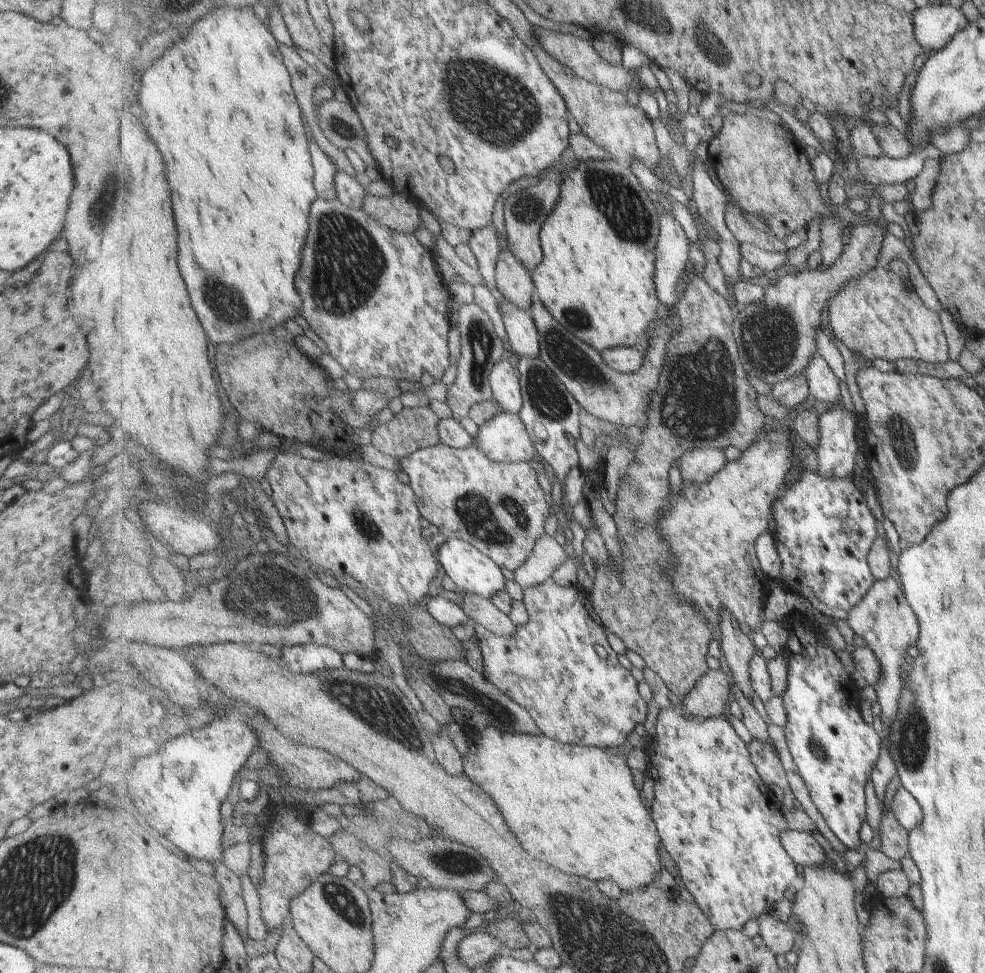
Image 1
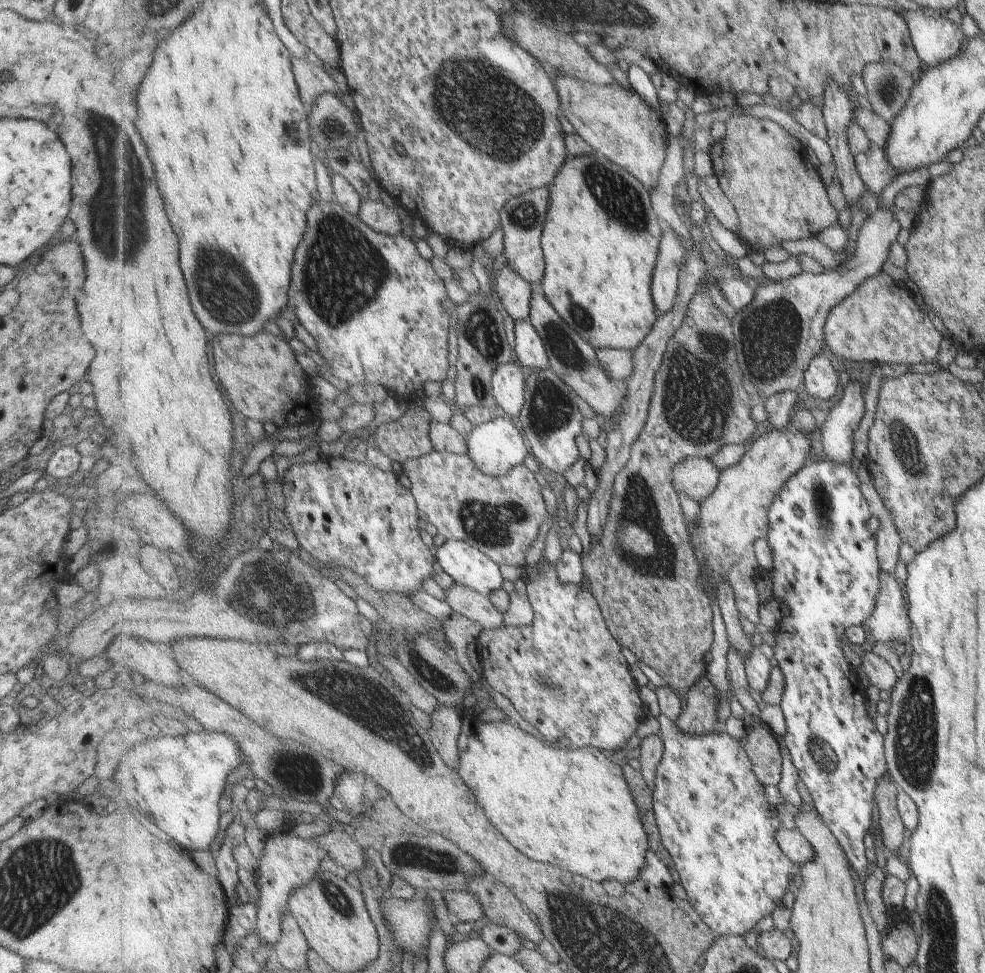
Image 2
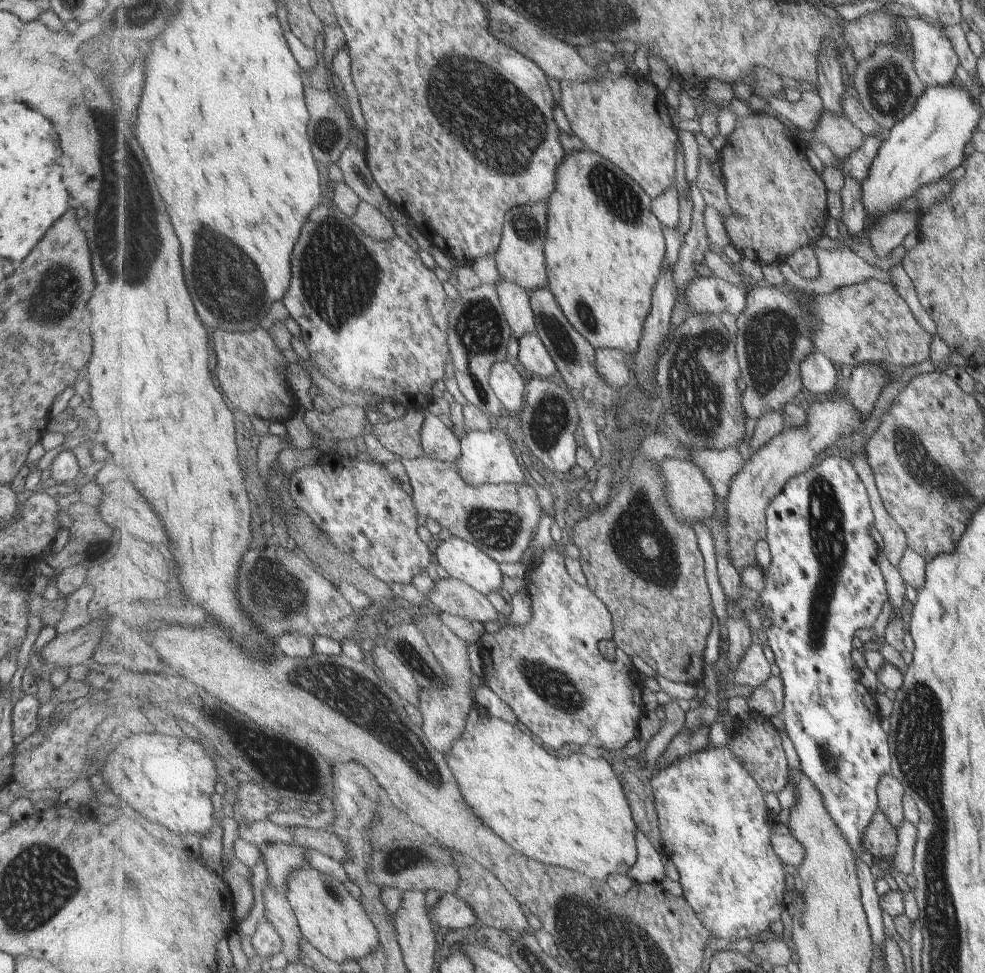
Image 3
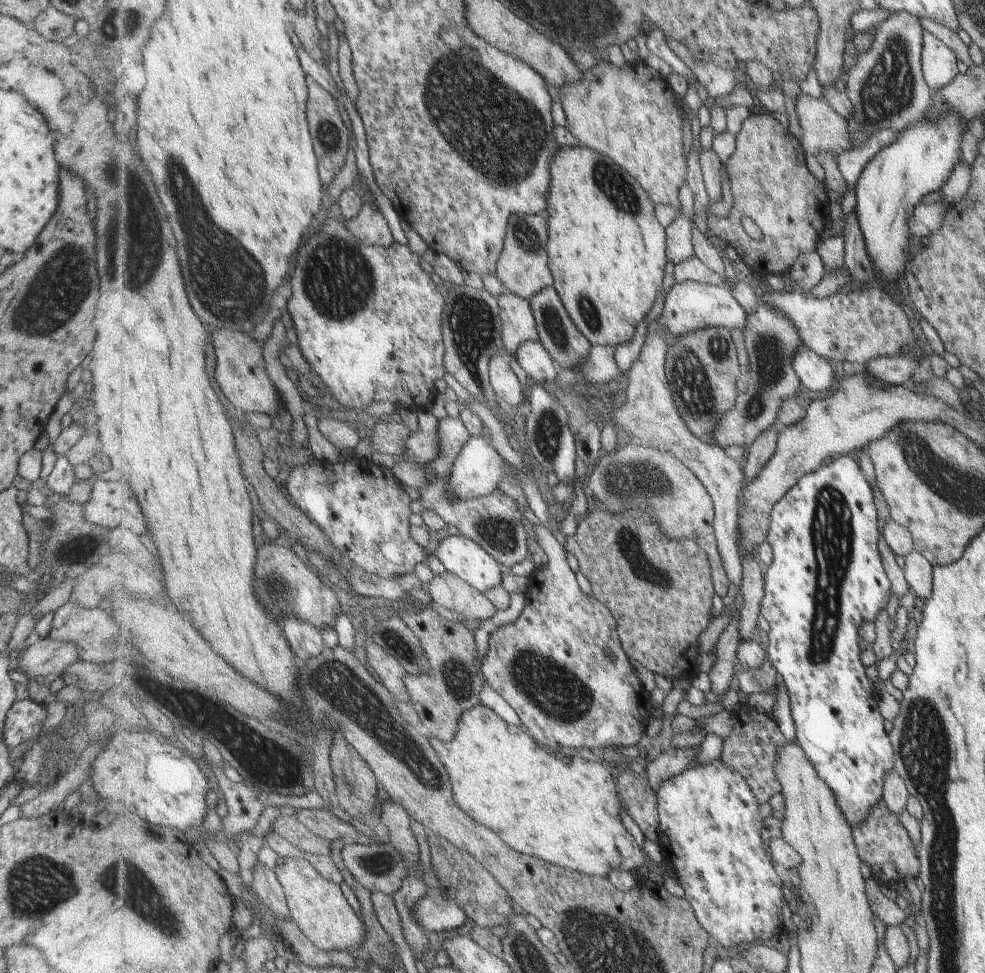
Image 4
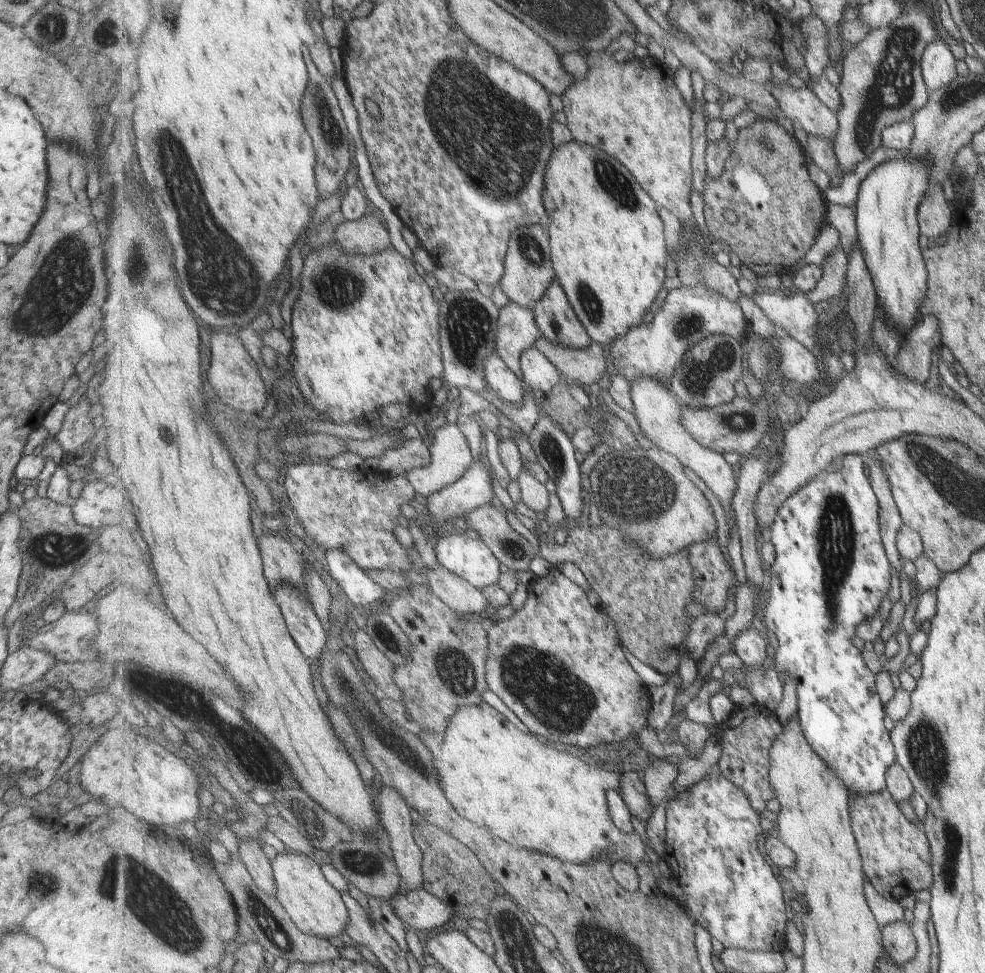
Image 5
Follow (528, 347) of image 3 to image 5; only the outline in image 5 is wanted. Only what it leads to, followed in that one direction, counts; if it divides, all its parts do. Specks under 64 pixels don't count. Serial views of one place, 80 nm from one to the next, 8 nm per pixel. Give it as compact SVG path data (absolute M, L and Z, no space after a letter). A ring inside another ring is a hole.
M536 345L521 354L521 366L524 382L533 391L542 392L546 396L555 385L562 385L557 366Z

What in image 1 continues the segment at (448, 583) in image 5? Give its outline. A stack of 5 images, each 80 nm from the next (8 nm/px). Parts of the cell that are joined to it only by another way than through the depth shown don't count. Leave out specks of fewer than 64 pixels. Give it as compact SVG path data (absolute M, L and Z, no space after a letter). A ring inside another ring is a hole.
M460 593L462 601L458 605L468 614L469 619L504 637L515 634L516 624L508 614L504 614L492 604L491 599L486 599L477 593Z

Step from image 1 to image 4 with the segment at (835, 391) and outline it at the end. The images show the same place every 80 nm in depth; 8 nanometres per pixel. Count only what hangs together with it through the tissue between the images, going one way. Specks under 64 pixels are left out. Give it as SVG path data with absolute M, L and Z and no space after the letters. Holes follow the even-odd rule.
M804 345L793 354L793 372L797 374L801 386L811 392L823 392L833 389L838 369L826 359L820 358Z

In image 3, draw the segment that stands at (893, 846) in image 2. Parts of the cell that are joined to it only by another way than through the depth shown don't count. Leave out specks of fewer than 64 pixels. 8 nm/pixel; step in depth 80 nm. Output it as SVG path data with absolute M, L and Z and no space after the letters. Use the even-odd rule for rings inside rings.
M890 772L881 777L877 789L877 806L886 814L889 822L897 829L904 820L902 798L904 787L900 779L895 778Z

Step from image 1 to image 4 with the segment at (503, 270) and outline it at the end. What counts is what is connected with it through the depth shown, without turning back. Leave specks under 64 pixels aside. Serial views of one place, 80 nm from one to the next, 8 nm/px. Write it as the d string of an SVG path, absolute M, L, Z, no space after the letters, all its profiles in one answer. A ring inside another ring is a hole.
M507 291L499 298L505 356L516 358L518 348L529 340L540 340L532 303Z

